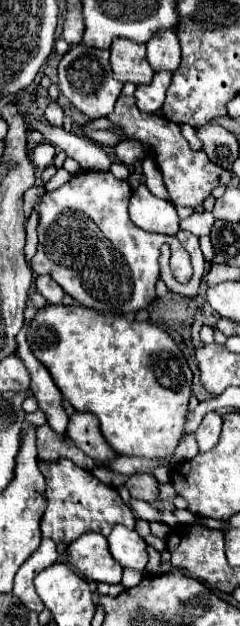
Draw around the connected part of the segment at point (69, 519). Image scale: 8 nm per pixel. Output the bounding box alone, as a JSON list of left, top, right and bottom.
[39,458,135,544]

